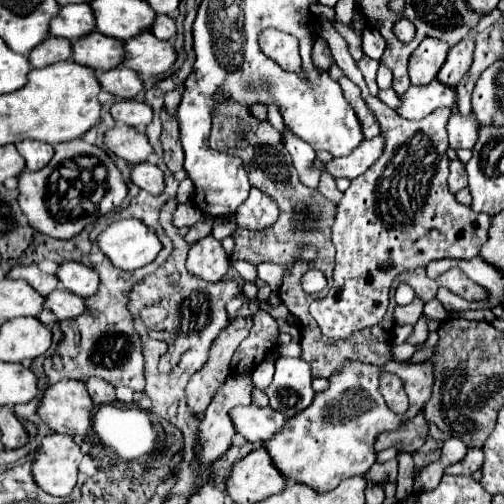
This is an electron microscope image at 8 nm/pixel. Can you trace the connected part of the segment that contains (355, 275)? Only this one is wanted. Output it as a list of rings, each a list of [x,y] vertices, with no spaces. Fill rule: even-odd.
[[[319,19],[319,37],[323,37],[331,49],[331,55],[337,63],[337,67],[343,71],[343,75],[355,83],[361,89],[361,97],[367,103],[367,107],[373,111],[373,115],[379,121],[381,133],[385,135],[385,147],[383,155],[357,179],[351,181],[349,189],[343,193],[343,199],[337,203],[335,211],[335,223],[331,227],[331,241],[337,247],[337,263],[333,271],[333,287],[325,299],[317,299],[311,303],[309,311],[313,319],[319,323],[321,331],[327,337],[333,339],[347,339],[355,331],[361,331],[365,327],[381,323],[387,305],[389,305],[389,287],[393,279],[407,271],[407,269],[417,269],[425,267],[429,261],[435,259],[473,259],[479,255],[479,247],[487,241],[487,227],[491,223],[489,215],[475,213],[471,207],[465,207],[457,203],[457,199],[449,193],[447,187],[447,177],[449,177],[449,167],[437,167],[437,163],[449,163],[447,157],[447,119],[451,117],[453,109],[443,107],[433,111],[421,121],[407,121],[391,107],[381,103],[377,97],[369,95],[367,85],[363,81],[361,71],[357,69],[353,57],[349,55],[349,45],[347,41],[339,35],[339,31],[333,27],[331,21]]]

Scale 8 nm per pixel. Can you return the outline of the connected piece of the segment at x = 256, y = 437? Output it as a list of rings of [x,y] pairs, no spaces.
[[[233,407],[229,413],[235,431],[243,435],[251,443],[265,443],[271,439],[285,423],[283,413],[271,409],[271,407]]]

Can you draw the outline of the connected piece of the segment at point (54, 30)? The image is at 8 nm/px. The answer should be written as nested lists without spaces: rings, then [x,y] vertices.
[[[87,3],[61,7],[49,23],[49,35],[75,41],[95,29],[95,17]]]

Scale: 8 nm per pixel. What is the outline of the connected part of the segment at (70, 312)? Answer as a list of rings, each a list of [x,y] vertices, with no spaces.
[[[55,289],[45,297],[43,309],[37,315],[41,323],[53,325],[63,319],[73,319],[75,315],[83,313],[83,299],[77,295],[71,295],[71,291]]]

